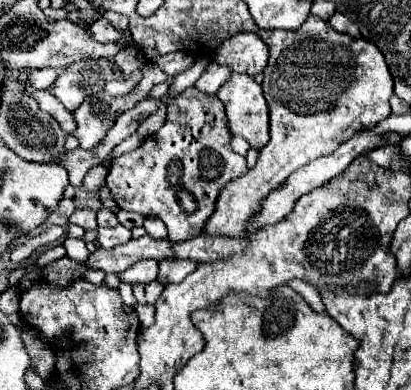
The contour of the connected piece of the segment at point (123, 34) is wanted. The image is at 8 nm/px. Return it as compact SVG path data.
M102 17L102 19L98 19L94 25L90 25L90 27L88 27L88 33L90 33L96 41L100 41L100 43L126 41L128 45L132 45L132 37L130 37L130 33L128 33L128 31L114 29L114 27L104 19L104 17Z

